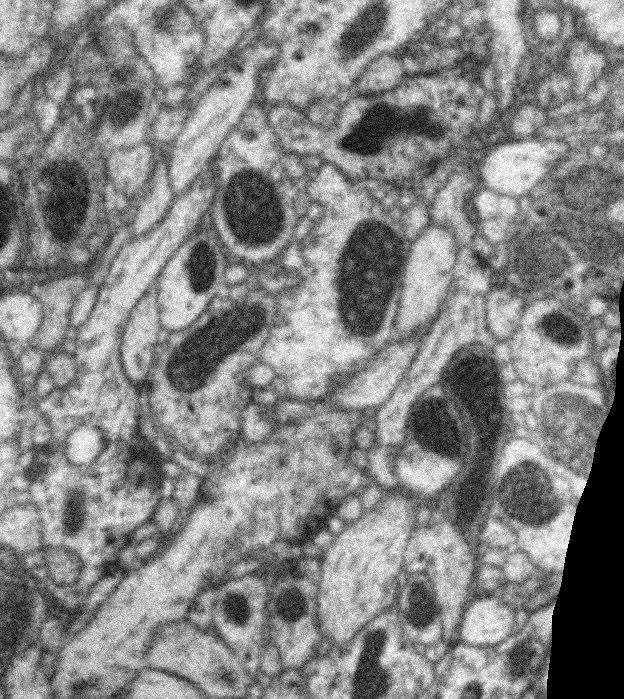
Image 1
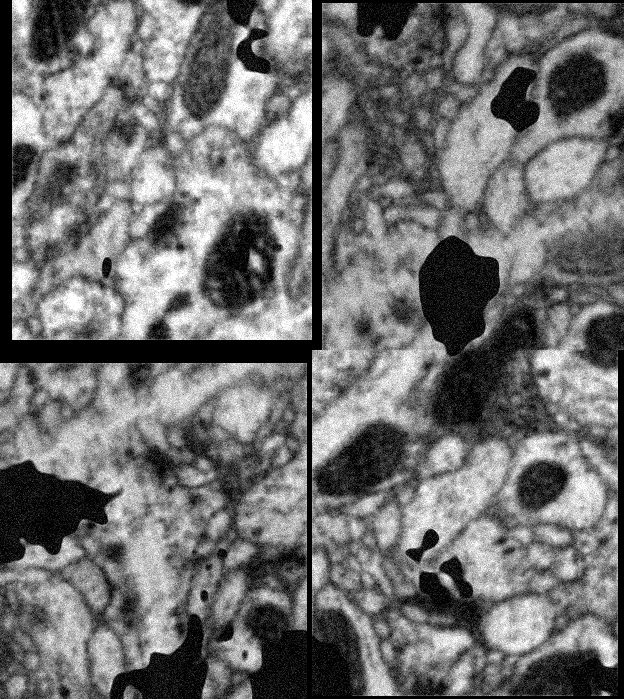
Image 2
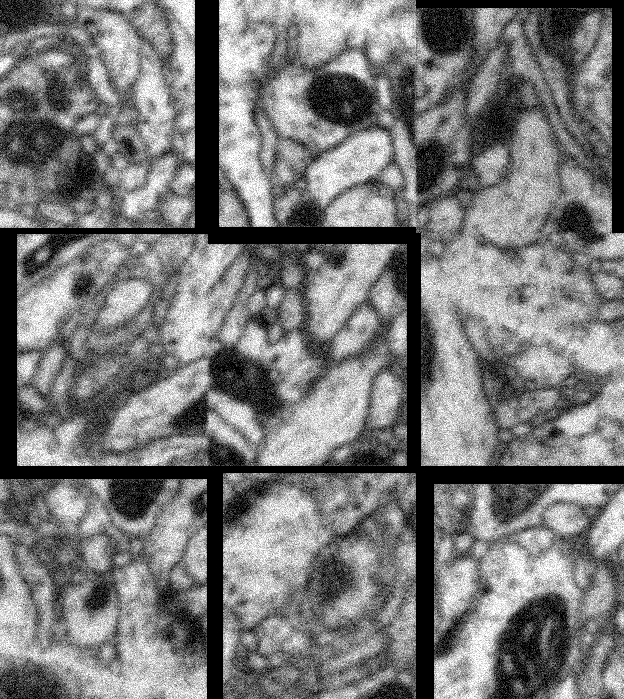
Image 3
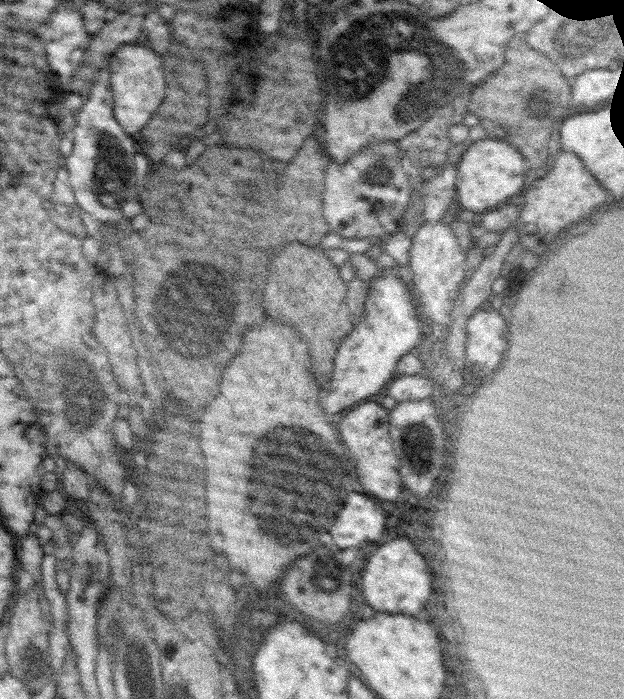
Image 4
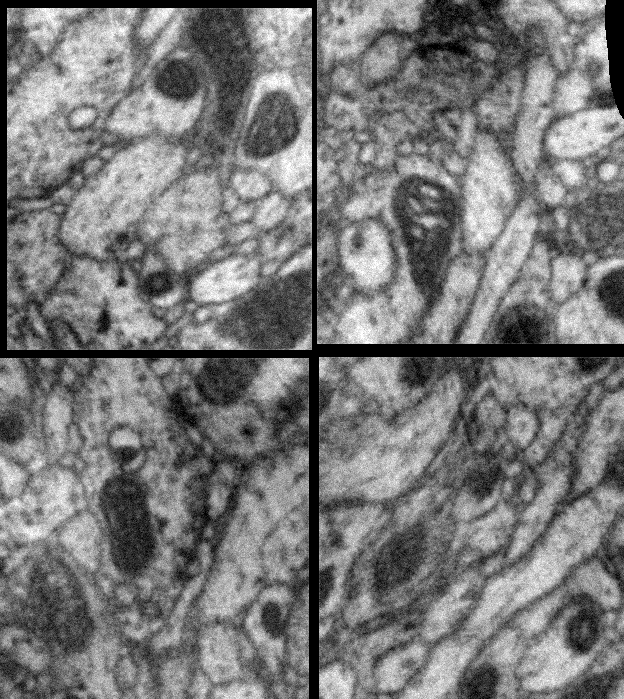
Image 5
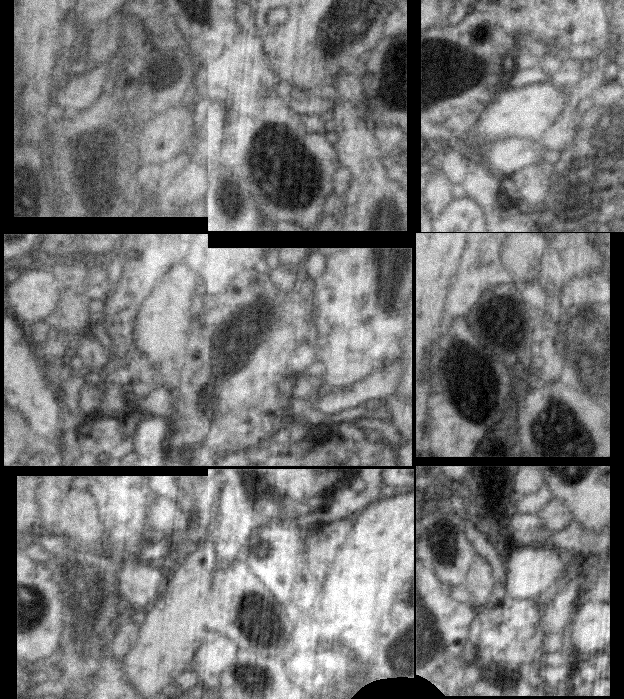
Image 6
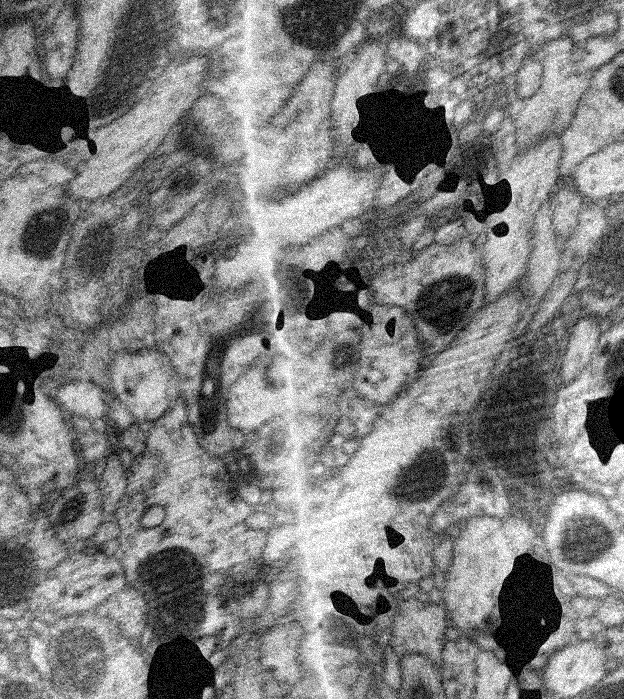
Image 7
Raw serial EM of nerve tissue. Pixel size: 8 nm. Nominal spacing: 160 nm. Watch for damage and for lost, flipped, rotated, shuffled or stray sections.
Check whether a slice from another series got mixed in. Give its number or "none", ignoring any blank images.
4

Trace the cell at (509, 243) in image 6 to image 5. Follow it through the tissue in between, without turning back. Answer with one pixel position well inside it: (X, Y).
(568, 273)

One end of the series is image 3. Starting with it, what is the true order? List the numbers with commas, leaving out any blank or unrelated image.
3, 2, 7, 5, 1, 6

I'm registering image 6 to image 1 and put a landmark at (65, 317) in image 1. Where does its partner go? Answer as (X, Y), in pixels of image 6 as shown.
(85, 285)

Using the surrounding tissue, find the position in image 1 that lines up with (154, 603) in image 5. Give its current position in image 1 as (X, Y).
(89, 583)

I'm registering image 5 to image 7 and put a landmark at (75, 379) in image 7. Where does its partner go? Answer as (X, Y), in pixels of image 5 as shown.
(332, 660)

